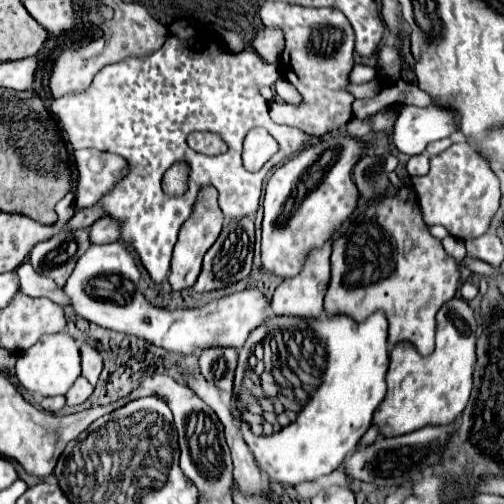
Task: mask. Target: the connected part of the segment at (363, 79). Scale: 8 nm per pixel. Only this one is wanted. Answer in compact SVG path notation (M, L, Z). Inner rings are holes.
M355 64L350 75L348 75L348 83L354 85L362 85L372 81L377 75L376 69L367 65Z

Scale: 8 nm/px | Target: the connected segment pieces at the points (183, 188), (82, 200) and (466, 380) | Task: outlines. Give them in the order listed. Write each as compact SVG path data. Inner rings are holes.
M174 163L162 177L162 189L166 195L178 197L188 191L188 173L190 167L186 163Z
M98 149L74 151L74 159L78 163L76 205L80 209L96 205L102 195L110 193L130 171L130 165L124 161L124 157Z
M450 299L438 313L438 327L436 327L436 347L434 353L428 357L422 357L410 343L398 343L390 351L390 367L388 367L388 393L384 401L374 411L372 425L392 427L392 435L406 435L412 431L418 431L426 425L450 425L454 419L464 411L470 391L472 391L472 367L476 363L476 319L474 311L468 307L468 303L460 299Z

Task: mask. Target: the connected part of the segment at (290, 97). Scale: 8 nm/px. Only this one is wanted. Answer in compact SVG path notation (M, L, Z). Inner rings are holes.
M279 78L276 81L275 90L277 95L290 105L299 106L302 102L302 97L300 97L296 88L284 78Z

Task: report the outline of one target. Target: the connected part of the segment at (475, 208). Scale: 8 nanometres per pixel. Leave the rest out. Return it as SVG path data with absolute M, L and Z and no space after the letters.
M454 143L444 153L434 155L430 171L424 177L414 177L418 203L426 225L442 225L460 241L484 235L500 205L500 179L490 169L488 161L478 155L470 143Z

